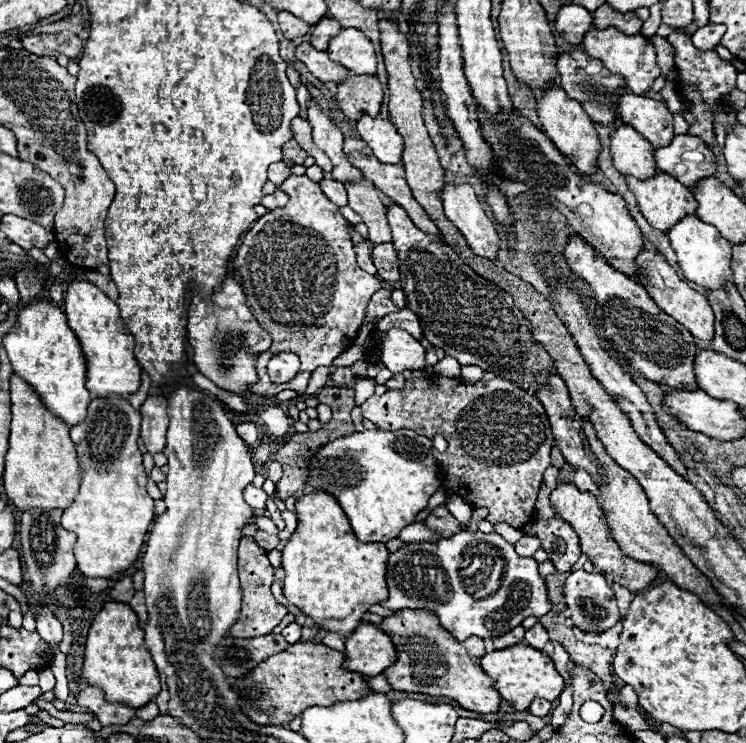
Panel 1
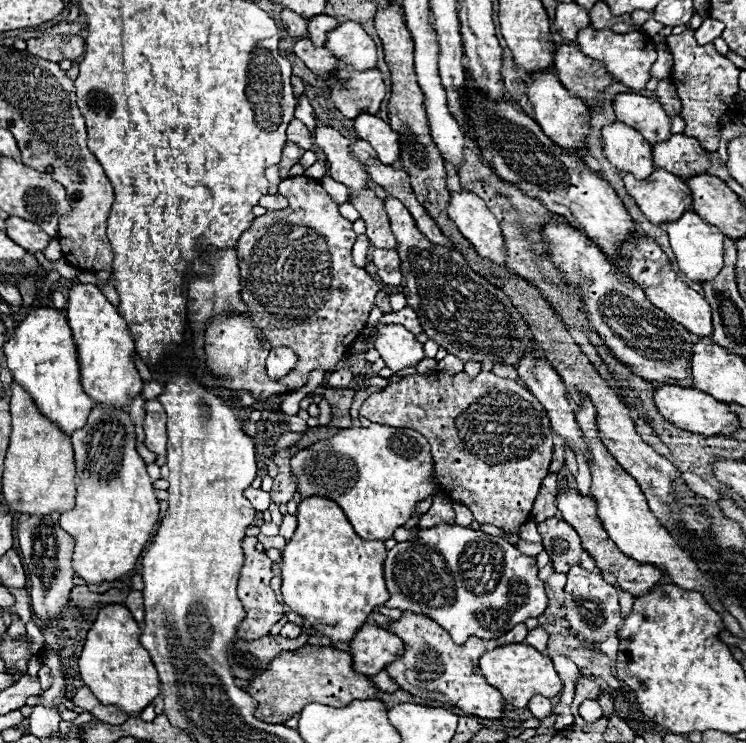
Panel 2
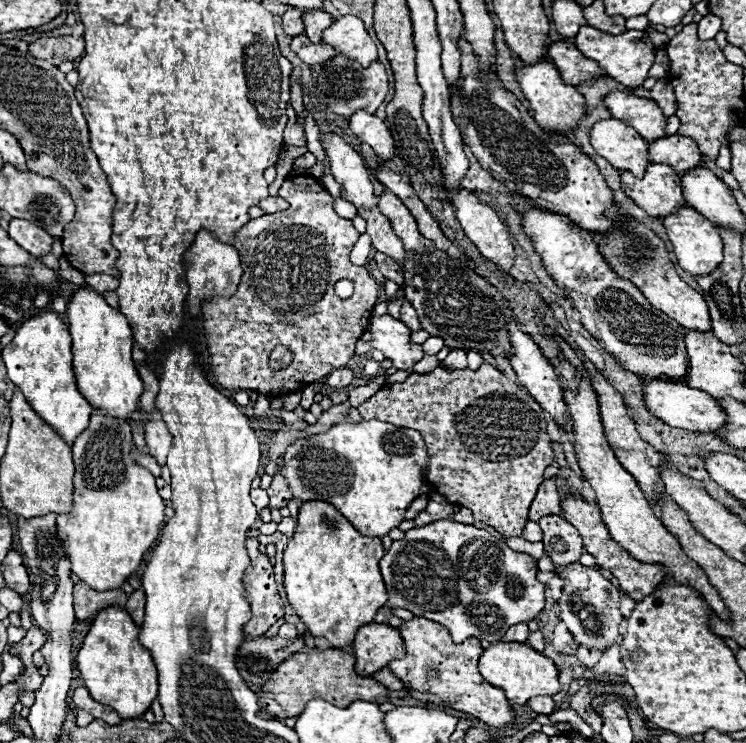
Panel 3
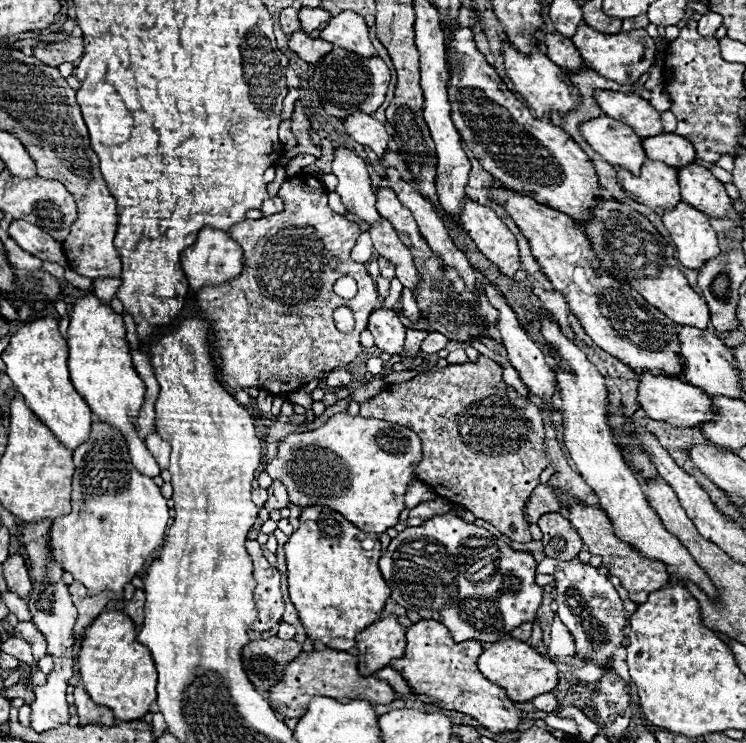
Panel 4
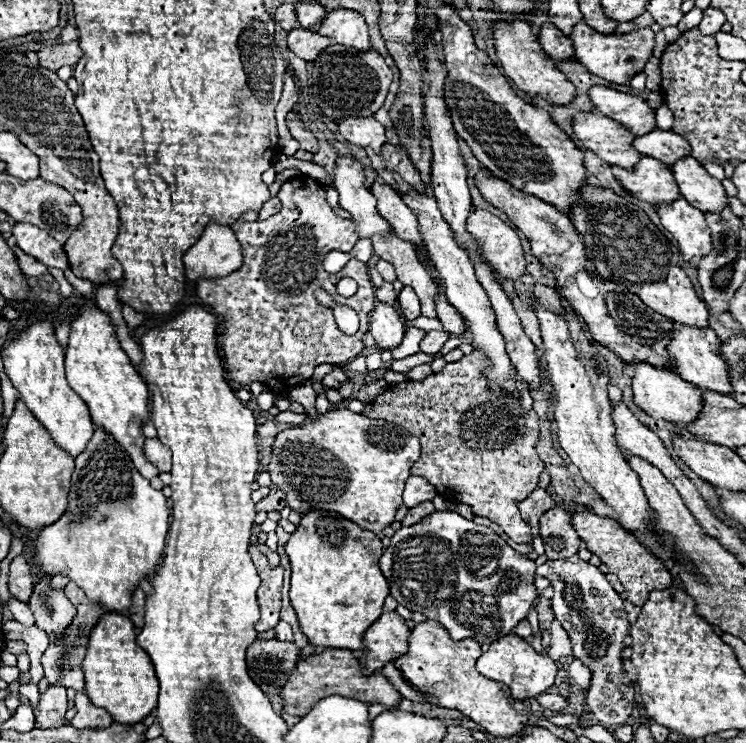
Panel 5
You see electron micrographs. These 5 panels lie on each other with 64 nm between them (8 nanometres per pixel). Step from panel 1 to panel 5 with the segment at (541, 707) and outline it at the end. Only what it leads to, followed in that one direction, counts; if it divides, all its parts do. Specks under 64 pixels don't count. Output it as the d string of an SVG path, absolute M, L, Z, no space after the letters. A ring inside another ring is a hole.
M544 692L544 694L540 694L536 700L538 700L538 704L540 704L542 708L546 708L546 710L562 710L562 708L568 706L568 704L566 704L566 698L558 696L556 692Z

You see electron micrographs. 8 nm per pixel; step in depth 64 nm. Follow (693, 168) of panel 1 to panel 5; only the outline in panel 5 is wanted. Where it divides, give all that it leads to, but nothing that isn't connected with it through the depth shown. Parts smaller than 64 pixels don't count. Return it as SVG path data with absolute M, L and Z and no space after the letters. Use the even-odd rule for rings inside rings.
M654 130L644 136L636 136L634 146L638 152L656 158L664 164L676 164L678 160L690 156L690 144L672 130Z

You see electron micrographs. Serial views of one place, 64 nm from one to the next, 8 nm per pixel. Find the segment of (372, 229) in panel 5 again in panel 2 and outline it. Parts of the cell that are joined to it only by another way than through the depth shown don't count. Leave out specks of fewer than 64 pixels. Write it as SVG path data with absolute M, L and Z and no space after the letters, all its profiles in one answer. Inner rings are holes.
M314 114L314 120L316 120L314 138L316 138L316 144L322 148L322 152L328 156L330 176L336 182L346 184L350 192L366 190L368 188L368 174L364 172L364 166L348 152L350 140L344 138L332 126L320 122L316 118L316 114Z

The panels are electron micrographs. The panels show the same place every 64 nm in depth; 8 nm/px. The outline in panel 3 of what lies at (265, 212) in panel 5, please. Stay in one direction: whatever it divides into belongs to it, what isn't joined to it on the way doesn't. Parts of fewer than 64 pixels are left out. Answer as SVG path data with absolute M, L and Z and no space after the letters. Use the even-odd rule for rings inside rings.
M268 196L268 198L262 198L260 204L258 204L266 214L274 214L274 212L282 212L288 208L288 202L280 196Z

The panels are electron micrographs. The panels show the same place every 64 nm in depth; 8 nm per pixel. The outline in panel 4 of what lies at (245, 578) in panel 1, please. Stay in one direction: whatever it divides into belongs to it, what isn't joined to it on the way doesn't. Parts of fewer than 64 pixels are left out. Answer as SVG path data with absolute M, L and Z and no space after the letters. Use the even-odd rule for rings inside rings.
M248 540L246 548L254 562L254 580L256 580L254 602L258 616L256 622L252 624L252 630L266 632L274 624L278 624L284 614L284 600L280 594L280 572L268 564L256 540Z

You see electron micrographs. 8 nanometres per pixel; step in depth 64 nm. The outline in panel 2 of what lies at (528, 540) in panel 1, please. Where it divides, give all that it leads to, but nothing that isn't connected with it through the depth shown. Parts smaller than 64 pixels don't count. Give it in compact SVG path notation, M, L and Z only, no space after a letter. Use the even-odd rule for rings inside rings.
M520 539L517 544L517 549L524 555L535 557L544 548L541 542L530 543Z

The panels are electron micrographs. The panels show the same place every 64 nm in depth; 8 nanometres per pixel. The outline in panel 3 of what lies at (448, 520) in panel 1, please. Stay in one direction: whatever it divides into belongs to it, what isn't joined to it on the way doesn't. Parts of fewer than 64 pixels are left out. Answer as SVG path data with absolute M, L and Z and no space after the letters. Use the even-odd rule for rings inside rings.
M432 494L432 500L428 504L426 510L422 510L416 518L414 518L414 526L426 526L430 522L436 522L440 518L452 518L454 516L454 504L448 502L444 496L440 494Z

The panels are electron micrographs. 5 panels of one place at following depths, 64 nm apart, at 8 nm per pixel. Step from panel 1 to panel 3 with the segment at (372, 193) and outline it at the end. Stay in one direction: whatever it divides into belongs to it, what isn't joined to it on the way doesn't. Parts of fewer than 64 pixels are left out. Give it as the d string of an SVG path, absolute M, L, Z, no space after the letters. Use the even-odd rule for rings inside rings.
M372 206L370 210L366 208L358 208L358 214L368 222L368 234L372 238L372 246L378 252L384 252L386 256L398 260L398 264L404 264L404 246L400 242L400 238L392 232L390 220L378 210L374 212L376 206Z

